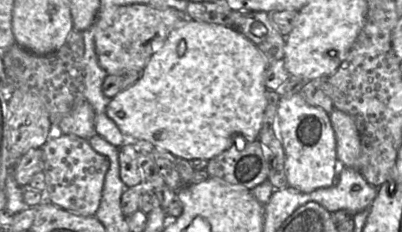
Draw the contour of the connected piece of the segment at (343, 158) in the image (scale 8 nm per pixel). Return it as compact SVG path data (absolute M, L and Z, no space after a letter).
M335 108L329 117L336 137L337 159L345 167L357 168L361 154L361 140L355 120Z

